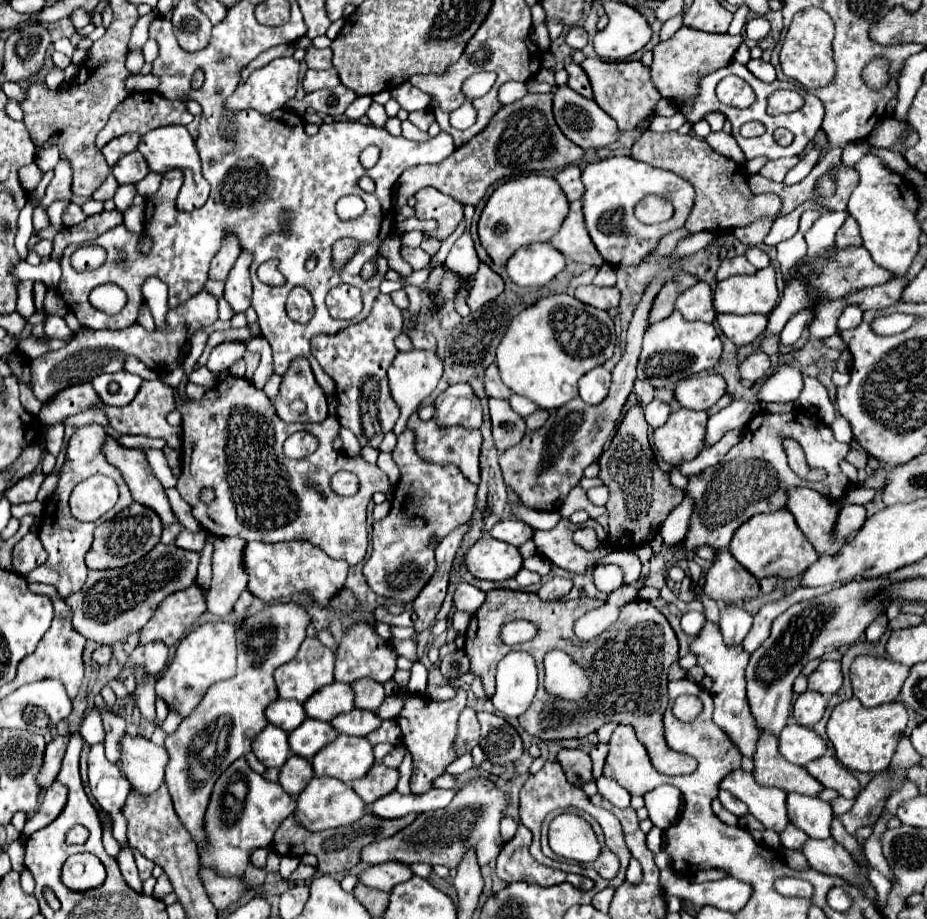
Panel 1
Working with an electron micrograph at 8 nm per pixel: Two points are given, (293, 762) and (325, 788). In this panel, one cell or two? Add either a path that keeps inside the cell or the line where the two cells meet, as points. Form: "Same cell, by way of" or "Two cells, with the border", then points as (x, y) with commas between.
Two cells, with the border (296, 799), (300, 796), (300, 793), (304, 791), (304, 789), (306, 789), (306, 787), (309, 785), (309, 782), (315, 776)

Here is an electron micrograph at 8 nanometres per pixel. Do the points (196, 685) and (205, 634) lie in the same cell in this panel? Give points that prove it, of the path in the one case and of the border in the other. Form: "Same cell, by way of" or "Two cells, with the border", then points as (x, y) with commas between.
Same cell, by way of (195, 680)

